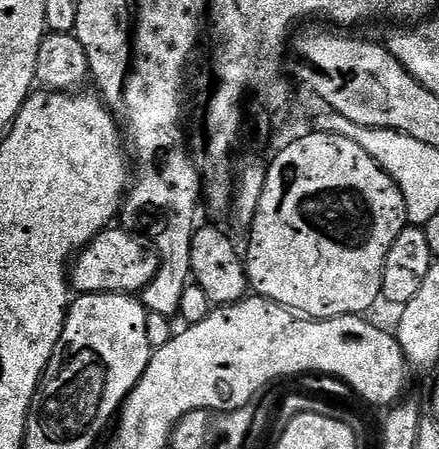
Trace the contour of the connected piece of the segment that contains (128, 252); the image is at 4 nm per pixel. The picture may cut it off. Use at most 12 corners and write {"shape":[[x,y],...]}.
{"shape":[[110,226],[77,253],[71,288],[140,294],[157,253]]}

